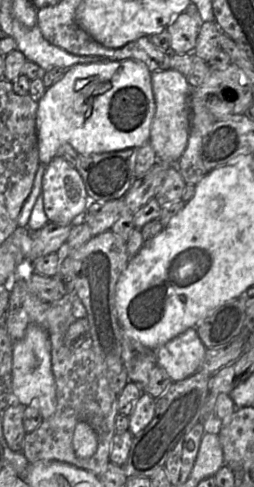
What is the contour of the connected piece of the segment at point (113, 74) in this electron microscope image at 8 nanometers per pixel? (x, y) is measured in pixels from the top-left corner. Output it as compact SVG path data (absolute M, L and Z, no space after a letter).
M107 60L76 64L38 101L36 133L39 162L45 165L57 156L63 144L71 145L79 155L91 155L124 149L138 149L149 142L155 113L152 73L137 60Z

